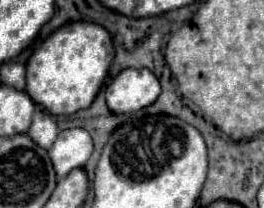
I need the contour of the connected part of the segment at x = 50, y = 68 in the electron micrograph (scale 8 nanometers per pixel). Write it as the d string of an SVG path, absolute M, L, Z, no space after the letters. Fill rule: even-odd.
M88 22L64 24L62 28L52 32L30 56L26 64L26 92L50 114L68 116L84 110L92 104L108 74L110 52L114 52L112 38L102 26Z

